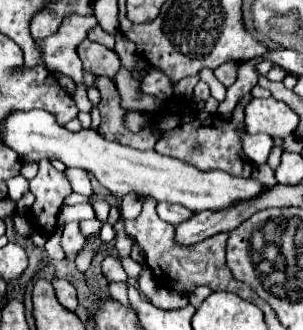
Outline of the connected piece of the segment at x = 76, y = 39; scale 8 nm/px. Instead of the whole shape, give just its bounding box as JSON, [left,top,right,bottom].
[35,17,97,111]

